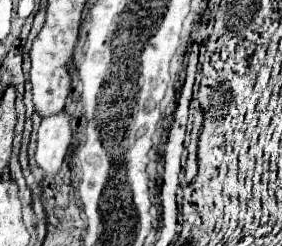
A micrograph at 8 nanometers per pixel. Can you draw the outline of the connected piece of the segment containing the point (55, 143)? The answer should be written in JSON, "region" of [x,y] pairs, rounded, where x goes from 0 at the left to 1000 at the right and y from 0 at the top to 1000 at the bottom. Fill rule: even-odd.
{"region":[[[234,455],[149,480],[149,504],[135,520],[128,659],[156,691],[163,724],[191,724],[191,707],[213,691],[248,577],[255,520]]]}

